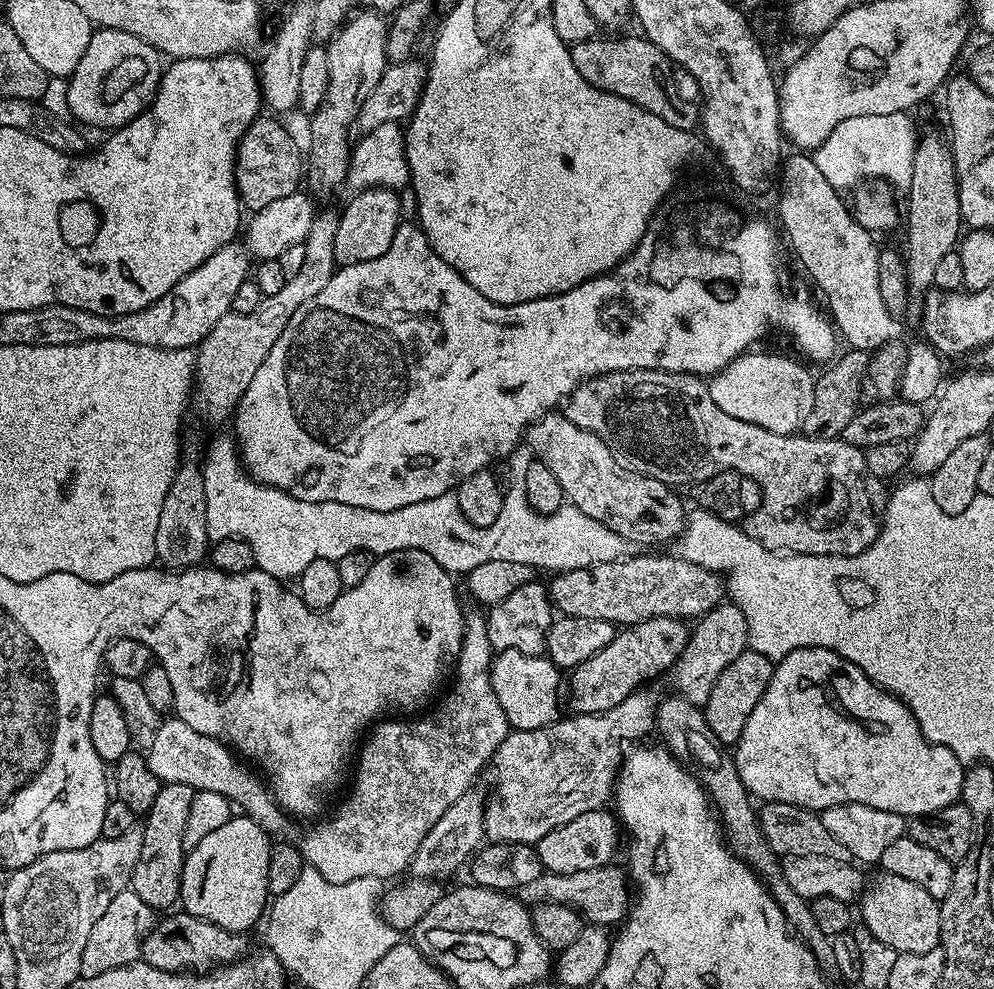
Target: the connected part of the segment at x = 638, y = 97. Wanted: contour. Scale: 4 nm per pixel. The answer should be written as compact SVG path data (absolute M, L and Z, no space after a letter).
M640 34L628 36L625 40L600 39L583 40L570 48L578 74L582 74L590 86L598 86L598 90L618 94L634 102L642 106L642 110L658 114L658 118L662 118L662 122L670 122L670 126L678 126L687 132L697 127L701 105L696 100L692 101L694 81L685 71L678 70L658 46Z

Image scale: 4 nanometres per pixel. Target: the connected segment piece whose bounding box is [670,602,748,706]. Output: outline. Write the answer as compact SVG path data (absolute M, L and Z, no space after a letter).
M721 602L710 609L705 616L699 617L697 628L691 629L684 653L676 659L670 669L672 684L677 693L688 699L691 704L703 706L710 698L710 690L718 682L722 670L734 662L748 648L748 627L742 610L731 602Z

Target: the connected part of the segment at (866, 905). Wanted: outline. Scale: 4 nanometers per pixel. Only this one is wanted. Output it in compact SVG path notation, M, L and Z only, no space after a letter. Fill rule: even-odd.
M879 873L876 881L865 887L858 901L858 920L878 942L886 942L897 952L922 954L937 947L940 942L940 901L935 900L922 886L898 878L898 874ZM860 907L860 908L859 908Z

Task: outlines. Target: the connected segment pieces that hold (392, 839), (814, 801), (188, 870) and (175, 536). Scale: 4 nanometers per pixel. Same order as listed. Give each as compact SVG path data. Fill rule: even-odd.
M469 611L464 617L464 637L462 638L462 646L460 647L460 657L456 659L454 665L454 677L456 676L456 681L452 684L452 692L445 694L444 701L433 712L425 711L423 715L416 718L421 718L421 720L416 720L413 724L408 721L411 720L408 718L388 718L383 722L377 723L367 733L366 739L359 745L358 755L354 760L356 777L352 780L352 793L345 798L344 805L321 828L310 829L301 840L298 840L298 847L304 856L304 863L307 867L318 870L318 874L322 874L322 878L326 878L328 882L334 882L335 884L345 884L346 882L354 882L354 878L370 878L371 876L381 882L387 882L391 876L396 876L399 872L407 873L409 871L411 862L415 857L415 852L418 850L418 846L421 845L424 837L426 837L426 834L430 833L430 828L438 822L442 814L446 814L446 810L450 810L450 806L454 806L454 802L458 802L458 798L462 798L464 792L469 791L473 787L472 779L483 768L486 768L486 765L491 761L492 755L498 750L498 746L508 737L510 727L507 716L500 709L498 698L495 697L489 680L489 668L492 665L493 657L494 649L488 642L488 622L485 613L483 611Z
M796 648L786 658L775 661L772 677L766 686L766 694L758 698L758 706L750 714L738 742L734 746L734 755L738 774L746 786L746 790L757 801L771 802L774 804L793 804L799 808L809 810L823 810L830 806L842 806L843 804L861 804L862 806L874 806L874 810L890 810L890 814L898 814L905 818L914 816L931 816L934 812L940 812L946 806L957 803L960 800L960 791L966 771L946 746L931 744L922 734L914 714L897 696L892 696L884 688L879 688L873 680L864 673L854 662L834 654L834 650L825 648Z
M243 814L233 815L226 826L214 830L186 853L179 903L183 911L222 926L222 930L247 933L269 907L268 871L273 841L258 822Z
M184 458L170 482L170 490L166 490L166 502L162 502L156 535L156 560L168 570L192 570L209 552L204 469L199 459L196 461Z

